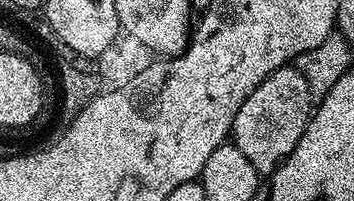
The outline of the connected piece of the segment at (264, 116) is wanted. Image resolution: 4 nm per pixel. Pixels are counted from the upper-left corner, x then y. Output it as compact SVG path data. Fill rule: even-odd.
M286 65L271 73L239 105L239 113L235 113L235 121L231 132L231 141L255 165L258 176L268 177L274 169L299 145L299 137L303 137L305 127L309 124L311 114L311 96L305 84L303 73L293 65Z

